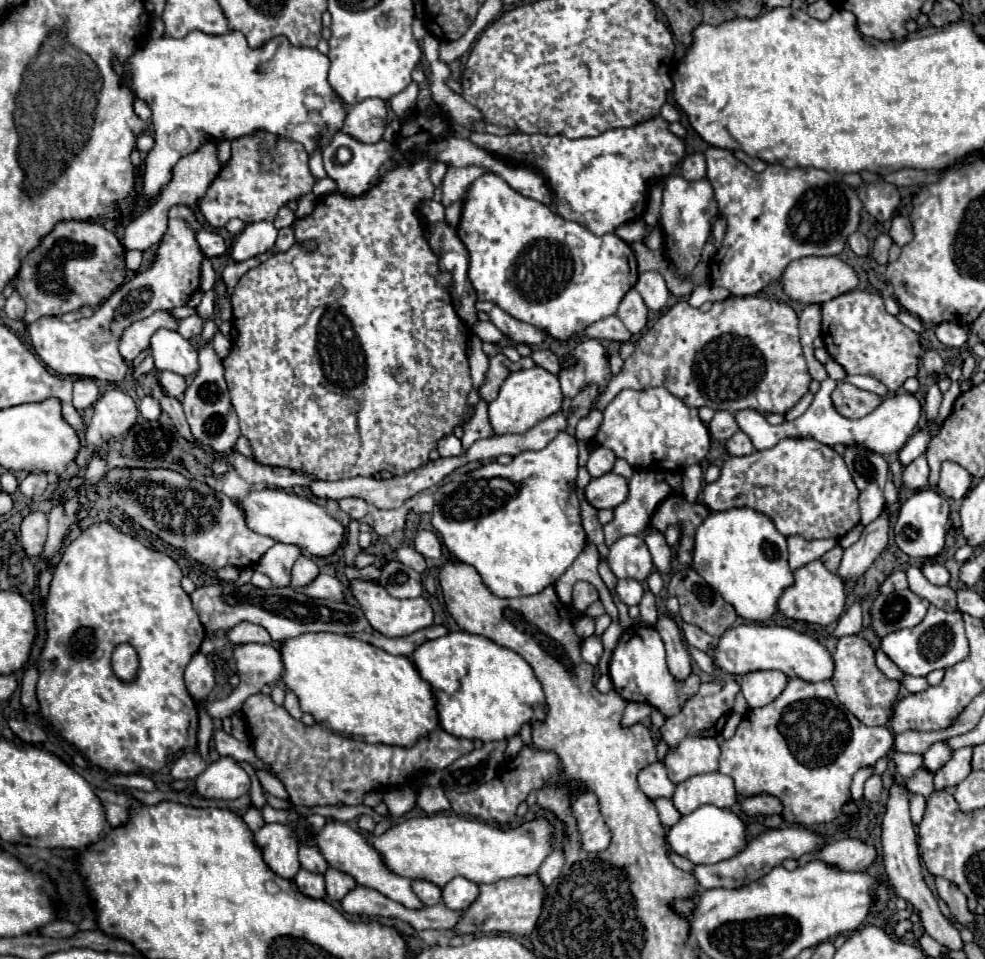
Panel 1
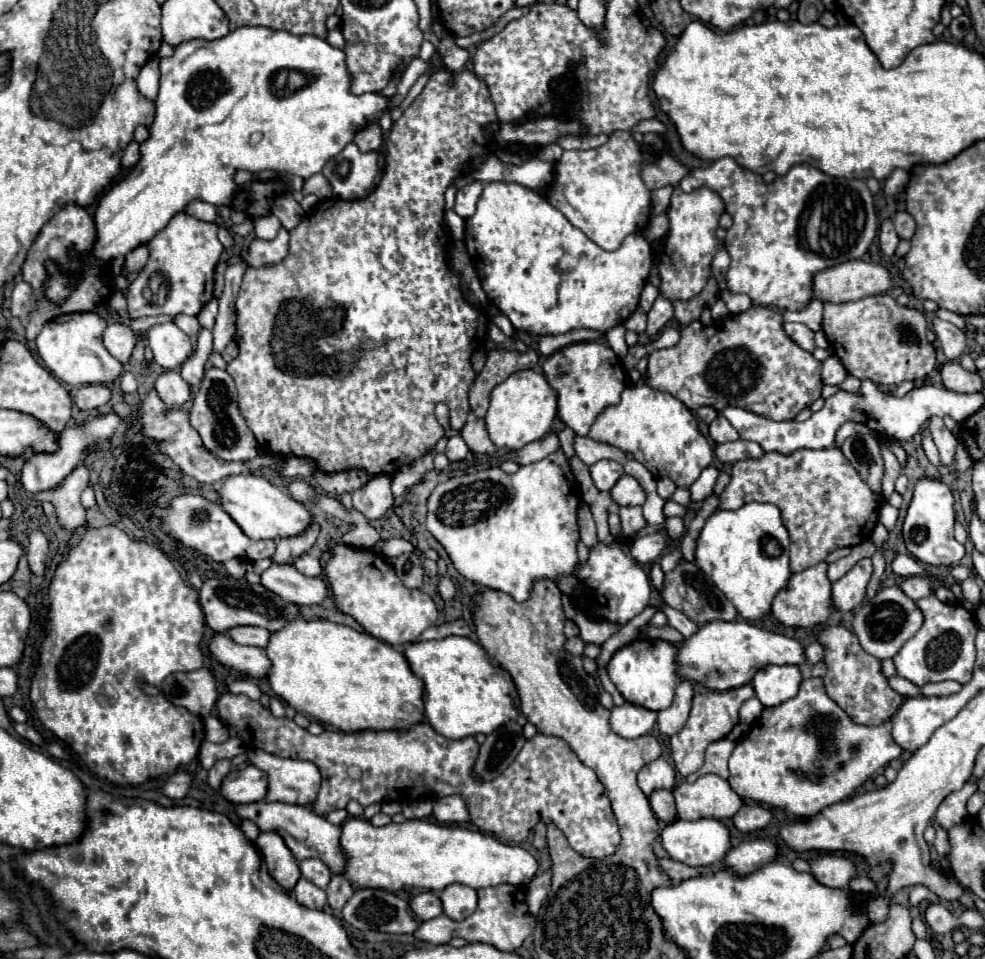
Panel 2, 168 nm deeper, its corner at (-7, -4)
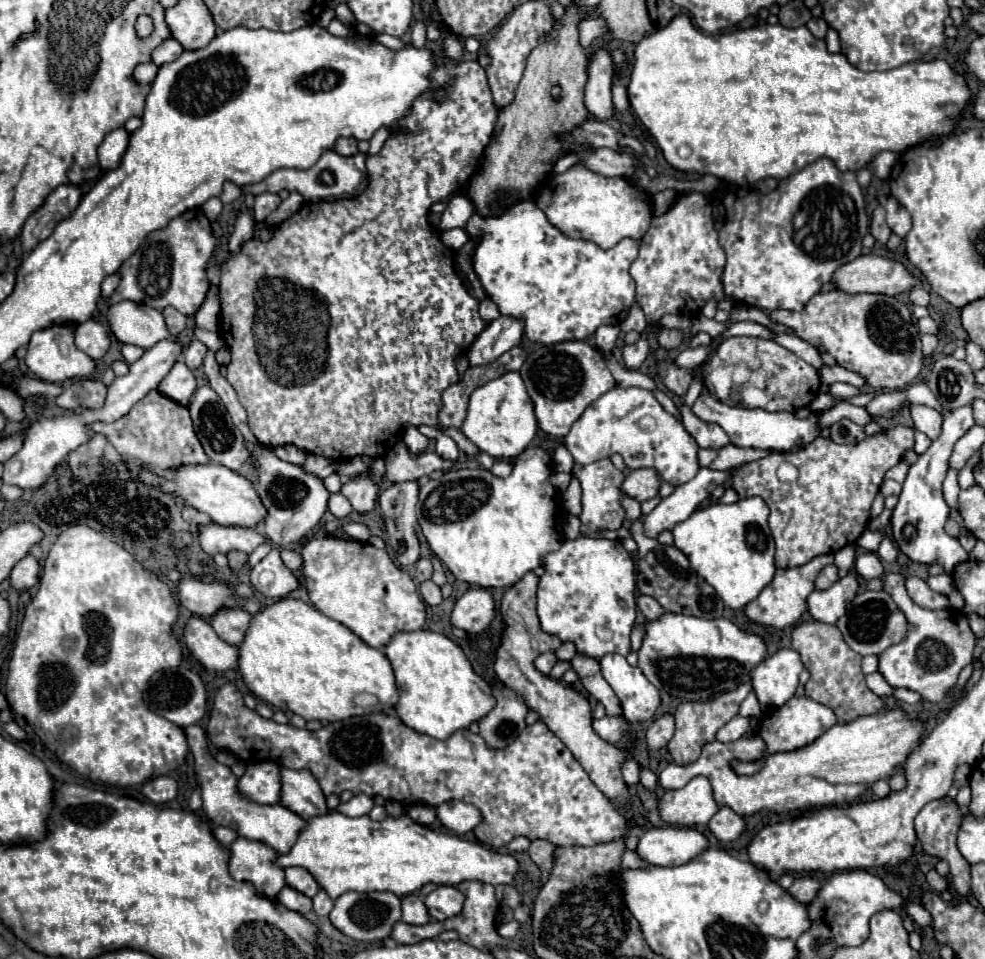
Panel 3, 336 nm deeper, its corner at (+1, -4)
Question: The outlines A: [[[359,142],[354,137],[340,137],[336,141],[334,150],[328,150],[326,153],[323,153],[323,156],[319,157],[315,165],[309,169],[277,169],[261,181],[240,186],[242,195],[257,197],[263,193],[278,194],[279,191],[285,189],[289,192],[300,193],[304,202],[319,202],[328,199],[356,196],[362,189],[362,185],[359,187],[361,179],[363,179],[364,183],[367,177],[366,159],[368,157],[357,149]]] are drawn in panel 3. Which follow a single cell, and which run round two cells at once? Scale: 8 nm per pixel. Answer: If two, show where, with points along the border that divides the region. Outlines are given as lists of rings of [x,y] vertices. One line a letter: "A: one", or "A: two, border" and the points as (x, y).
A: two, border (334, 151), (345, 156), (359, 153)

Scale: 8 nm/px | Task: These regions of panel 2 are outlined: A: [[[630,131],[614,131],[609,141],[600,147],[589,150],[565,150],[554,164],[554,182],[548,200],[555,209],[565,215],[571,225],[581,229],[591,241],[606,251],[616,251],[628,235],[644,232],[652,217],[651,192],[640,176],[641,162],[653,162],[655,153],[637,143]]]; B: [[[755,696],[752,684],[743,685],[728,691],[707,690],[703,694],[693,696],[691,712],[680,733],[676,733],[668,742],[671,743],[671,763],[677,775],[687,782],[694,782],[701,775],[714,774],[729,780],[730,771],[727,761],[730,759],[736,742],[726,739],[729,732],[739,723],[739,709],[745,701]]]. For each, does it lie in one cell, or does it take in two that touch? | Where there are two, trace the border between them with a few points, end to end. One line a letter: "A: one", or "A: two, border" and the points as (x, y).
A: one
B: two, border (725, 739), (719, 738), (714, 740), (705, 749), (704, 763), (694, 772), (681, 777)

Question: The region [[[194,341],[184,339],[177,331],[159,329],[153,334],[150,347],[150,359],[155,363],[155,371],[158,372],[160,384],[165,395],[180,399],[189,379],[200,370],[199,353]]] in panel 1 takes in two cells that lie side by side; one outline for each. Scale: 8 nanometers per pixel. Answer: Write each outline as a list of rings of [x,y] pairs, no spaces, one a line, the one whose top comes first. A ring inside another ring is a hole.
[[[159,329],[153,334],[150,359],[155,363],[155,371],[170,371],[187,379],[200,370],[199,353],[194,341],[184,339],[177,331]]]
[[[170,371],[159,372],[158,376],[166,396],[176,399],[180,399],[183,396],[189,379]]]

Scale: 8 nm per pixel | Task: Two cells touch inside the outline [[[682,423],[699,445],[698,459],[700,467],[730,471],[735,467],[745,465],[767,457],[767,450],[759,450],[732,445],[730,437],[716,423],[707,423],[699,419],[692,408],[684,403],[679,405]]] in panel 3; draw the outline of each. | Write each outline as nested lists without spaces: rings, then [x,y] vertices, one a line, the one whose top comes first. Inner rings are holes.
[[[684,403],[679,405],[679,410],[680,415],[682,415],[683,426],[697,441],[699,448],[719,449],[730,443],[730,437],[721,426],[699,419],[693,413],[692,408],[687,407]]]
[[[731,442],[719,449],[699,448],[698,451],[699,466],[716,469],[716,471],[730,471],[767,455],[769,455],[767,450],[737,447]]]

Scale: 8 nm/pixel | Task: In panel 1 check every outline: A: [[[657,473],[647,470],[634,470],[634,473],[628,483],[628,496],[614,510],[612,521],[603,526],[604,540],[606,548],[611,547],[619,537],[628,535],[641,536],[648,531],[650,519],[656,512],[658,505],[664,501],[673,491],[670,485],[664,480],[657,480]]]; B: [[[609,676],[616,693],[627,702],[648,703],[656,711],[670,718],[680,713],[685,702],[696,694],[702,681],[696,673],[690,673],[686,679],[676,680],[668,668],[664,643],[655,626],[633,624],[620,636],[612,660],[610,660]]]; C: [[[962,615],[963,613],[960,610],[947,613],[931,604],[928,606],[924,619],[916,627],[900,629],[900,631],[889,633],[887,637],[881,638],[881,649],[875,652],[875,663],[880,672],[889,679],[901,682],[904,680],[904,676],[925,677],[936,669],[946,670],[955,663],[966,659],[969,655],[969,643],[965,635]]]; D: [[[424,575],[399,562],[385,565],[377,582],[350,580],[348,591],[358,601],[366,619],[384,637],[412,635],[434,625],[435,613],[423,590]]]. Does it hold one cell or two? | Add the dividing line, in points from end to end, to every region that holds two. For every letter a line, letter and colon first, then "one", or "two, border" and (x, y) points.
A: one
B: one
C: two, border (881, 649), (893, 662), (905, 675)
D: two, border (377, 581), (396, 598), (413, 598), (424, 595)

